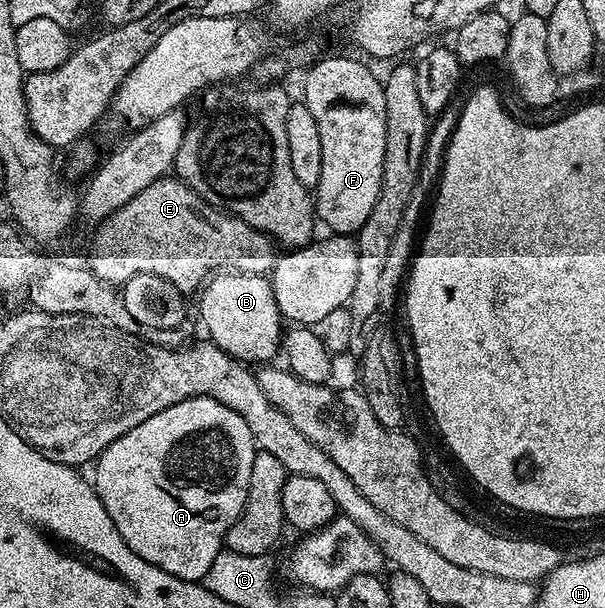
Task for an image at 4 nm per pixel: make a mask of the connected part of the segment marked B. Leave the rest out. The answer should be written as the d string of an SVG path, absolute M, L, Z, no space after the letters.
M222 270L205 281L201 292L202 297L198 300L198 308L202 311L202 324L210 335L207 337L220 350L224 350L235 360L241 360L250 366L265 365L273 361L270 359L274 355L279 355L284 335L284 317L274 297L273 283L265 275L254 276L250 272Z

